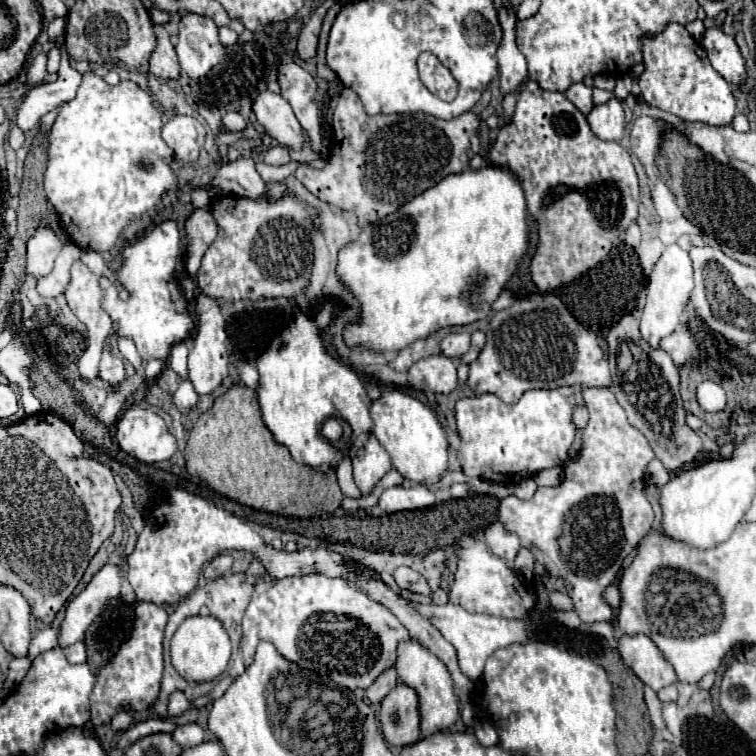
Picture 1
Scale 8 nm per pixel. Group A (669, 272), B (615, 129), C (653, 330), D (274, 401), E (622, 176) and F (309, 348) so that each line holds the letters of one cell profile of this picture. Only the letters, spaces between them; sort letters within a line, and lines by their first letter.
A C
B
D F
E

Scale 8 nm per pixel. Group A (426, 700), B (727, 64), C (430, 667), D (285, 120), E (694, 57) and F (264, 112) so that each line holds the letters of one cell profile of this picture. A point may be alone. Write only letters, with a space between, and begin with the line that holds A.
A C
B
D F
E

